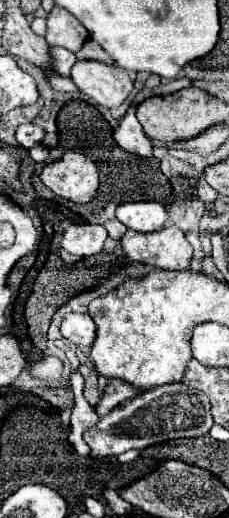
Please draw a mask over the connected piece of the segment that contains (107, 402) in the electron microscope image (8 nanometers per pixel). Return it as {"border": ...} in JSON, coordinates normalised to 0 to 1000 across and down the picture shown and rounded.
{"border":[[[480,734],[472,745],[463,745],[463,761],[454,768],[437,772],[437,780],[419,784],[419,795],[428,803],[463,803],[489,788],[507,788],[515,780],[533,780],[541,772],[559,768],[585,768],[603,764],[620,753],[568,745],[568,741],[541,741],[533,734]]]}

